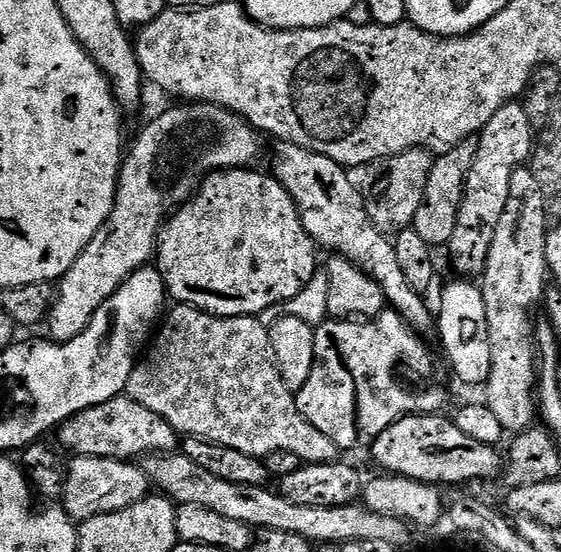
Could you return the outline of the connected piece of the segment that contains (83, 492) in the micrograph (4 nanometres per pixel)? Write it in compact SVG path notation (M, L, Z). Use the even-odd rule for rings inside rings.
M78 455L71 460L72 464L67 464L66 470L64 472L64 497L62 500L62 506L64 512L74 521L83 521L89 519L90 517L98 517L99 515L105 515L106 513L118 513L118 509L126 509L130 505L134 505L138 501L148 498L150 494L150 484L146 473L143 471L141 466L138 466L135 462L125 461L122 459L103 459L102 457L90 457L89 455Z

